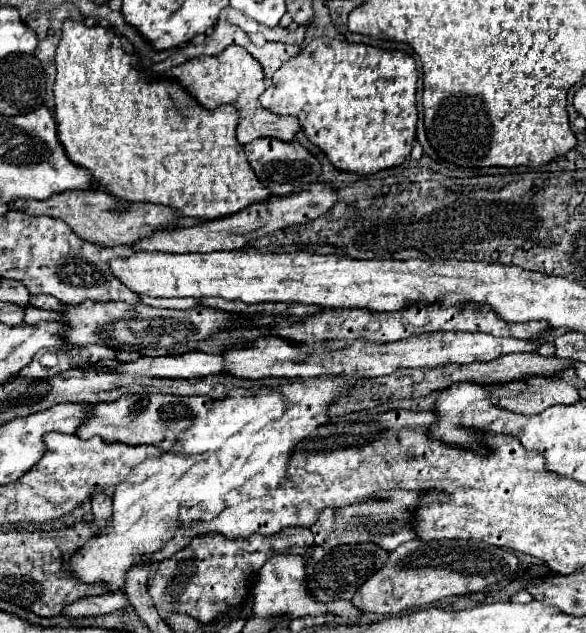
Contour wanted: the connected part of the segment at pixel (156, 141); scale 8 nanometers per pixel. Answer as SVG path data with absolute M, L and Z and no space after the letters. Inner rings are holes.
M65 21L63 23L63 37L61 43L57 47L57 77L55 77L55 85L53 85L53 95L55 95L55 119L57 119L57 137L61 141L61 145L65 147L65 153L69 157L69 161L73 165L79 165L87 171L91 171L93 181L105 189L109 195L113 195L115 199L125 203L155 203L155 205L167 205L171 209L179 209L179 217L193 217L193 219L205 219L205 221L213 221L213 219L223 219L229 215L235 215L237 211L245 209L247 205L253 205L257 201L267 201L271 197L271 191L267 187L263 187L259 183L259 179L255 177L255 171L251 169L243 147L239 145L239 141L235 139L235 129L237 129L237 109L233 107L217 107L213 111L203 109L189 93L185 93L185 89L181 89L175 81L169 79L155 79L149 81L143 75L143 69L137 65L133 67L133 63L139 63L139 59L135 55L127 55L123 51L121 45L121 37L117 37L109 27L87 27L87 23L75 23L75 21Z

